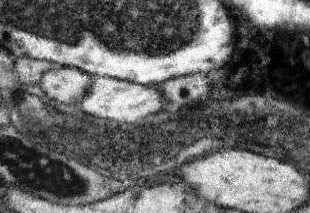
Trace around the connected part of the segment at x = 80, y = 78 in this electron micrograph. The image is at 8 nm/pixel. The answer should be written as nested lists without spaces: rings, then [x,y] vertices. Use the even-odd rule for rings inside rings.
[[[58,67],[56,70],[47,70],[38,86],[56,102],[76,103],[85,96],[87,88],[93,86],[93,75],[77,68]]]

